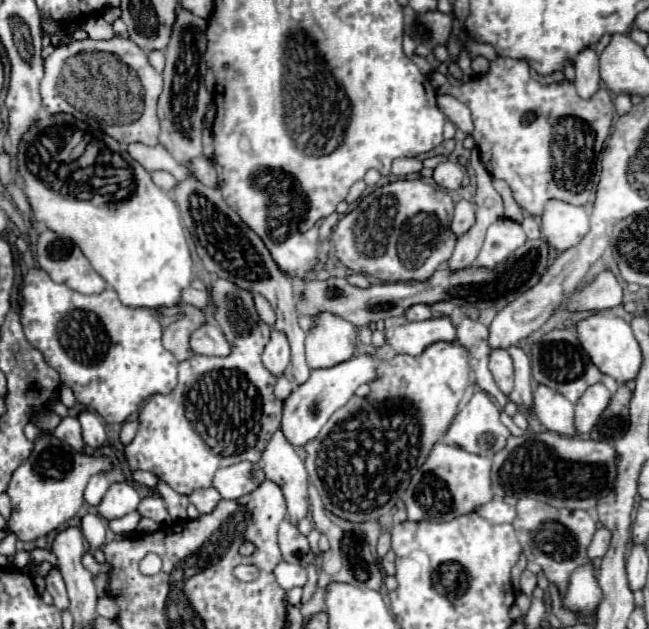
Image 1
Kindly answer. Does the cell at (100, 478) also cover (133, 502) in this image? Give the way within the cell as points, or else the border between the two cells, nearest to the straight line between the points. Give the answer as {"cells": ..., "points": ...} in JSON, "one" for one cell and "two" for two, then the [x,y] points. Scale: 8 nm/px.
{"cells":"two","points":[[94,508],[101,504],[103,497],[105,497],[107,491],[111,488],[112,483]]}

